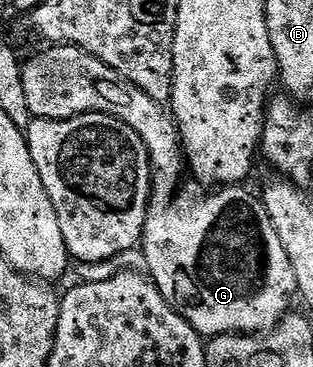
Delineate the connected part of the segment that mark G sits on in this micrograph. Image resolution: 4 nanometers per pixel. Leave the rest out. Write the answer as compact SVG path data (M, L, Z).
M51 46L46 50L48 52L23 64L25 98L29 101L29 110L34 119L71 120L86 112L106 113L137 130L151 153L151 207L147 209L141 249L150 279L172 308L182 314L191 323L193 330L197 330L204 338L228 334L262 334L279 325L280 320L288 315L290 308L287 307L291 299L296 299L297 289L289 254L285 254L285 246L281 246L281 238L277 238L277 230L273 230L273 222L262 199L246 192L246 187L223 186L212 191L215 192L212 196L203 196L184 208L175 204L175 183L179 175L185 172L185 153L181 147L179 127L170 111L149 98L145 90L129 82L120 72L105 66L105 62L90 56L88 52L82 52L80 48Z

